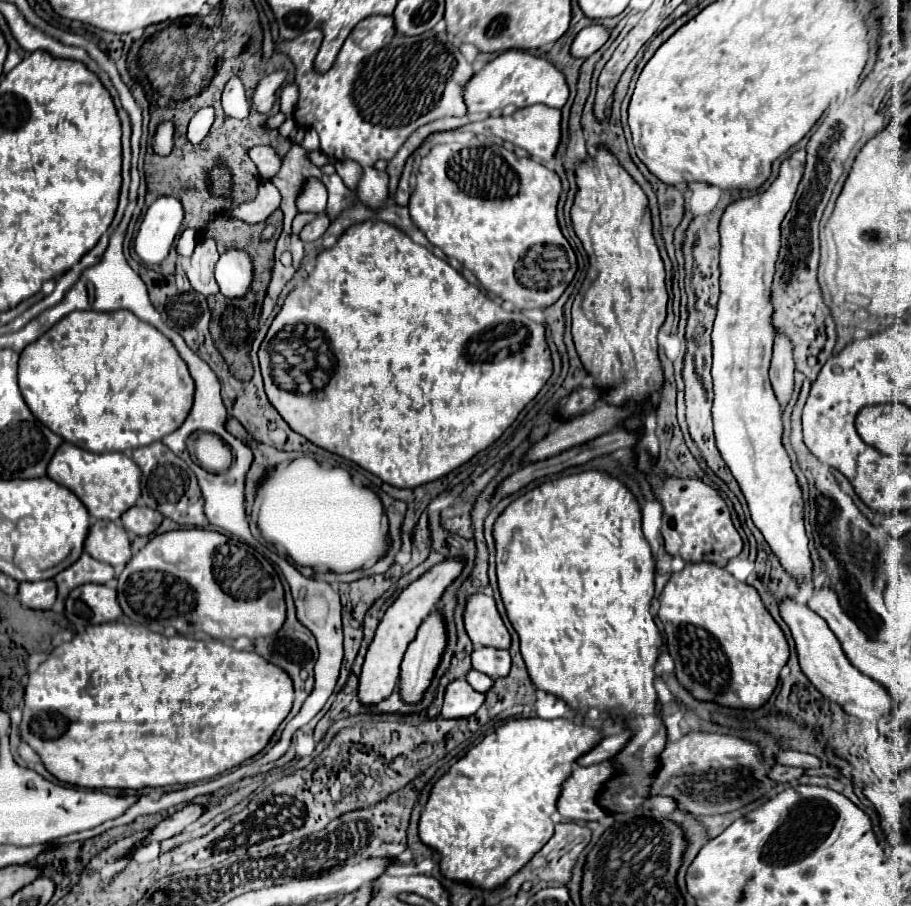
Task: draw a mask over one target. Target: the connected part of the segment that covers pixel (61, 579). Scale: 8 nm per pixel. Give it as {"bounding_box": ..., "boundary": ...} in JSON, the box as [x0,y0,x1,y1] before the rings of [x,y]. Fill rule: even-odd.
{"bounding_box":[55,552,115,600],"boundary":[[[83,552],[81,558],[73,566],[69,566],[67,570],[63,570],[55,576],[55,582],[59,588],[59,598],[65,600],[73,588],[83,586],[83,584],[91,584],[91,582],[93,584],[107,584],[113,576],[115,576],[113,566],[99,562],[99,560],[91,558],[87,552]]]}

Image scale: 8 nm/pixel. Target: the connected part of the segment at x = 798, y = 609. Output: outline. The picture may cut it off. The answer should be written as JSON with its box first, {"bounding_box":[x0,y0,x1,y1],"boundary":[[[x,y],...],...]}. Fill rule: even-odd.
{"bounding_box":[779,600,893,722],"boundary":[[[795,600],[781,602],[779,610],[783,620],[791,628],[803,674],[825,698],[839,704],[849,716],[855,716],[859,720],[877,722],[881,716],[893,712],[893,698],[889,698],[889,692],[879,682],[873,682],[873,678],[861,674],[857,668],[851,666],[851,662],[845,658],[841,650],[839,640],[833,636],[833,632],[821,616],[817,616],[805,604],[799,604]]]}

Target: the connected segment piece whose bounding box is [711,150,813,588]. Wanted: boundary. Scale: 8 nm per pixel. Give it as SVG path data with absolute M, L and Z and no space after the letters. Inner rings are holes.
M805 150L793 152L787 160L781 162L777 178L765 188L765 192L757 192L749 198L739 198L731 202L721 218L719 234L721 234L721 298L717 304L717 318L711 332L713 340L713 424L715 424L715 440L717 448L729 466L731 474L741 486L741 492L749 504L751 520L765 536L771 552L783 566L789 578L797 582L799 588L809 584L813 574L813 560L809 552L809 538L805 532L805 504L803 494L797 484L797 476L791 468L791 458L781 442L783 422L781 408L771 390L769 382L769 364L773 354L773 328L771 328L771 280L775 272L775 260L779 254L779 236L781 222L791 208L797 186L801 182L805 170Z

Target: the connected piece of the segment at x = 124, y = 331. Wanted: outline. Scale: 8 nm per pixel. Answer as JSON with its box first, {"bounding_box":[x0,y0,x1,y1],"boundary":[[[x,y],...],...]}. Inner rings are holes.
{"bounding_box":[19,310,195,454],"boundary":[[[83,310],[83,312],[67,314],[61,322],[57,322],[57,326],[47,330],[37,342],[31,342],[29,346],[25,346],[25,350],[21,352],[21,358],[19,358],[19,388],[21,388],[21,394],[23,394],[29,410],[33,412],[33,416],[37,420],[41,420],[51,432],[59,434],[67,442],[81,446],[83,450],[103,454],[103,452],[127,452],[127,450],[135,450],[135,448],[141,448],[141,446],[149,446],[149,444],[161,440],[163,436],[171,434],[173,430],[177,430],[181,426],[181,422],[185,422],[185,418],[189,416],[189,410],[193,406],[195,382],[193,382],[185,362],[181,362],[181,356],[175,350],[175,346],[171,344],[171,340],[165,338],[151,324],[145,324],[143,320],[139,320],[129,310],[115,310],[115,312]]]}

